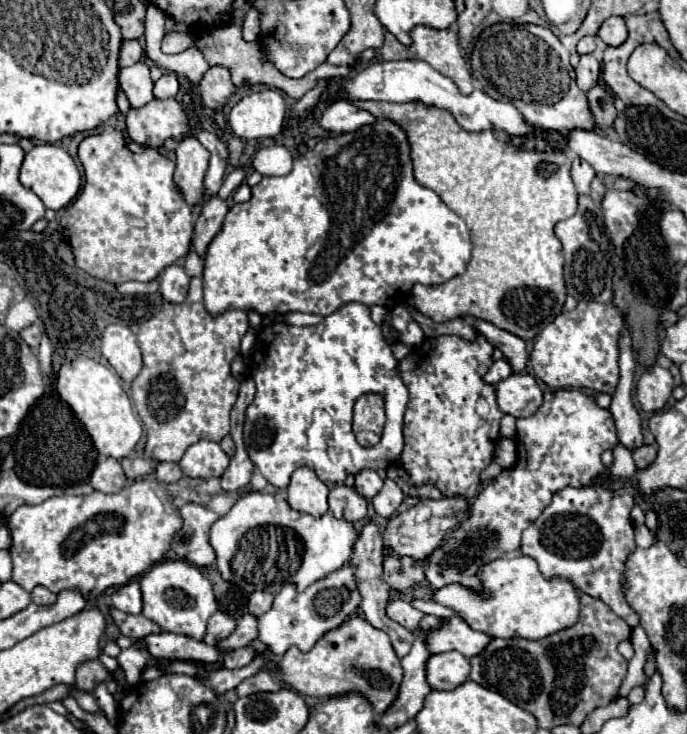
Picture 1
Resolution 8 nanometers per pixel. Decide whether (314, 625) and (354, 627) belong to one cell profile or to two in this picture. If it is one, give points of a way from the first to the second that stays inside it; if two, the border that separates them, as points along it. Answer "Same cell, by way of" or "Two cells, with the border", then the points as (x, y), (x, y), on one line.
Two cells, with the border (278, 659), (293, 646), (296, 646), (303, 652), (310, 651), (326, 633), (332, 632), (332, 629), (340, 628), (344, 621), (358, 614)

